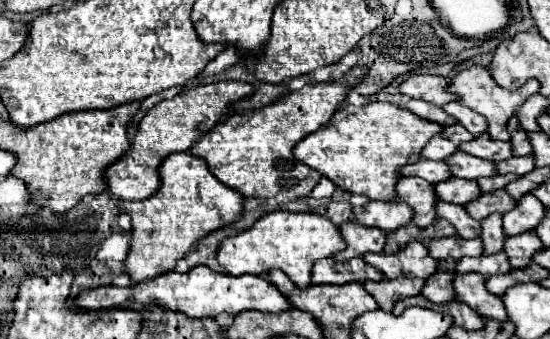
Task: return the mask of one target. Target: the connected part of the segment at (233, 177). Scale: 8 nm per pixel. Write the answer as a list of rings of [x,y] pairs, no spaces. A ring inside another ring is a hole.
[[[354,67],[340,79],[340,83],[330,81],[304,85],[302,89],[286,93],[282,99],[276,99],[262,109],[238,111],[220,121],[210,133],[204,133],[204,137],[190,149],[190,153],[206,159],[216,179],[240,191],[244,197],[256,197],[274,203],[308,197],[314,185],[320,181],[322,173],[300,163],[292,153],[294,145],[326,125],[346,101],[348,91],[356,87],[366,75],[366,67]]]

